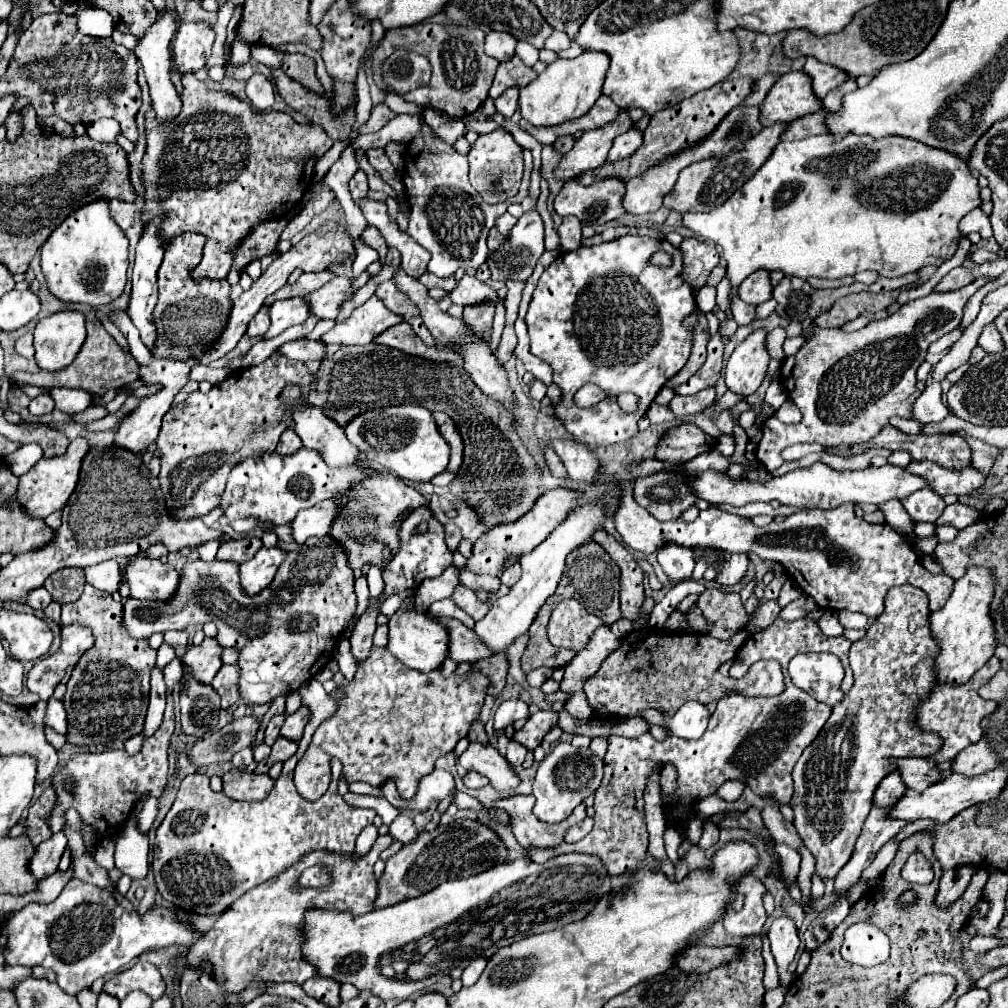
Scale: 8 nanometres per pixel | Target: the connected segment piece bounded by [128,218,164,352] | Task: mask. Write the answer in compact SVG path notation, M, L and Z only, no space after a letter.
M160 218L152 220L146 226L146 230L142 232L142 238L140 238L140 242L136 246L136 260L134 260L134 272L132 272L132 296L130 296L130 308L128 308L128 316L134 322L134 326L140 330L140 338L144 342L144 346L148 346L150 352L154 352L156 338L158 338L156 326L152 322L152 310L154 310L156 300L158 300L156 272L158 272L158 268L162 264L162 256L164 256L164 242L156 236L158 226L160 226Z

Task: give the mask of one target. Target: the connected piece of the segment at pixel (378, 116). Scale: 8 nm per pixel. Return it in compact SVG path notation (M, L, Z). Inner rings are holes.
M376 106L376 108L372 108L372 114L370 114L370 120L368 120L368 124L364 124L358 132L360 134L366 134L366 132L378 132L382 126L386 126L392 118L394 118L396 114L388 108L388 106Z

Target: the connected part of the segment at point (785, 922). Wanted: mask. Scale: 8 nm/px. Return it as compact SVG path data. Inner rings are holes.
M786 916L776 918L768 930L768 938L770 938L770 946L772 946L772 956L778 966L780 984L784 988L788 988L792 984L792 980L796 978L794 974L788 972L788 966L794 960L794 956L798 952L798 944L800 944L794 922Z

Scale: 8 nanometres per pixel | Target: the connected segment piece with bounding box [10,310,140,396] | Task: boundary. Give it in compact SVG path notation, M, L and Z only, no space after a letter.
M84 312L86 314L86 342L80 350L80 354L76 356L76 360L72 362L72 366L68 366L68 370L58 370L56 374L52 372L46 372L46 370L40 370L36 374L30 374L30 372L14 372L10 374L10 378L14 378L16 382L26 382L26 384L32 384L32 386L44 386L44 388L50 388L50 386L66 386L66 388L82 388L90 394L106 394L108 390L114 390L114 388L120 388L120 386L126 386L126 384L132 384L138 380L138 368L136 366L136 360L132 358L132 354L124 352L116 340L104 330L104 326L100 324L100 320L94 316L94 312Z

